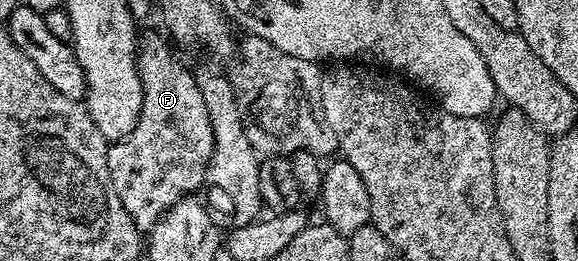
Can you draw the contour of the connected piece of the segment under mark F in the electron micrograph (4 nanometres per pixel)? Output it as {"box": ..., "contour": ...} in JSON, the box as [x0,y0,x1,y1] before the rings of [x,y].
{"box":[107,33,215,231],"contour":[[[151,33],[144,41],[142,38],[137,49],[139,78],[143,84],[143,102],[139,118],[128,137],[107,146],[107,166],[111,172],[111,182],[125,211],[135,221],[135,228],[139,231],[154,230],[164,214],[174,209],[180,201],[190,198],[194,194],[191,192],[199,184],[204,184],[207,165],[211,162],[215,146],[213,123],[209,123],[209,111],[205,107],[205,99],[201,99],[201,87],[197,83],[195,73],[187,70],[175,58],[176,50],[169,44],[168,38],[163,37]]]}

